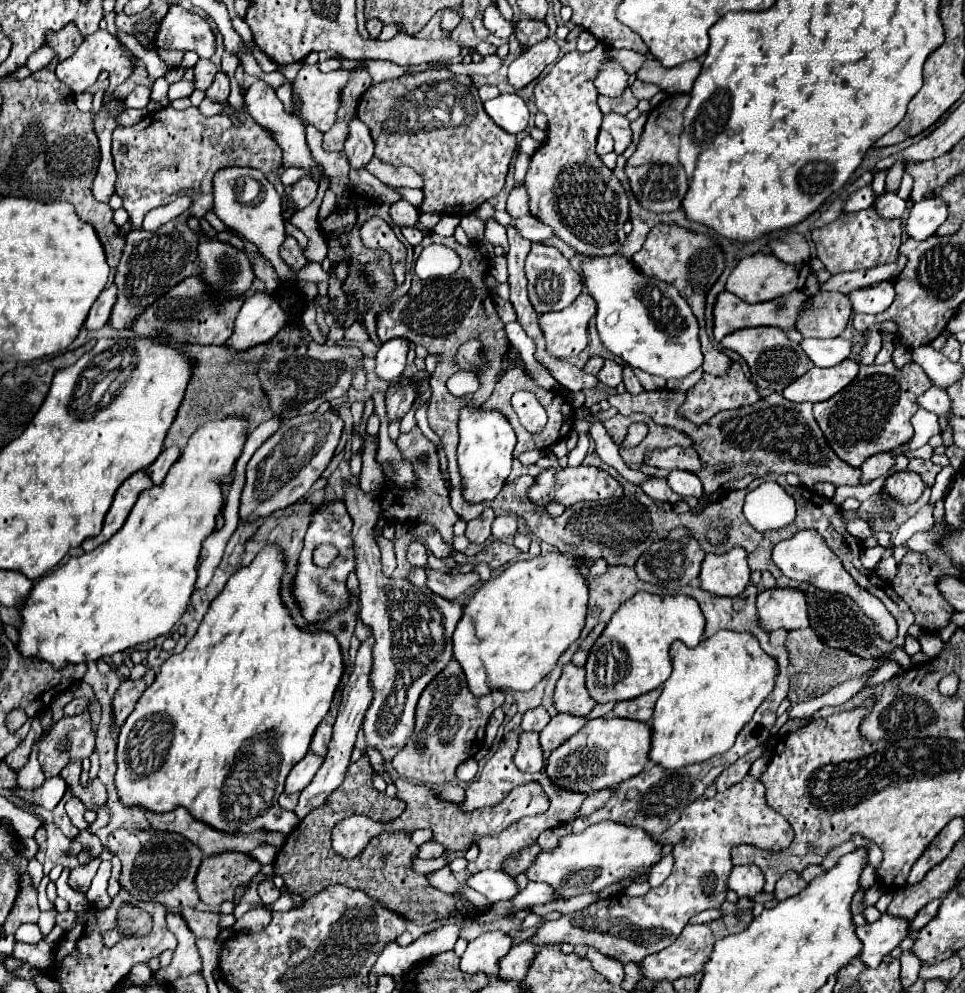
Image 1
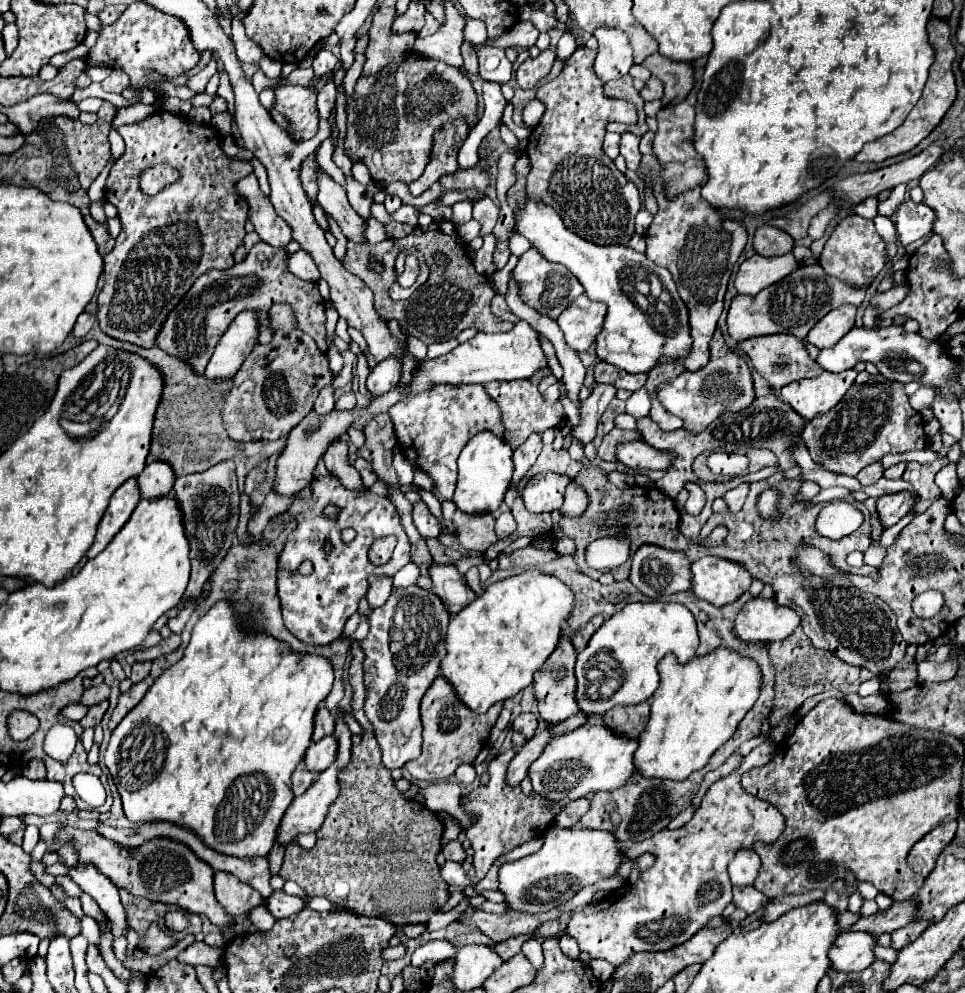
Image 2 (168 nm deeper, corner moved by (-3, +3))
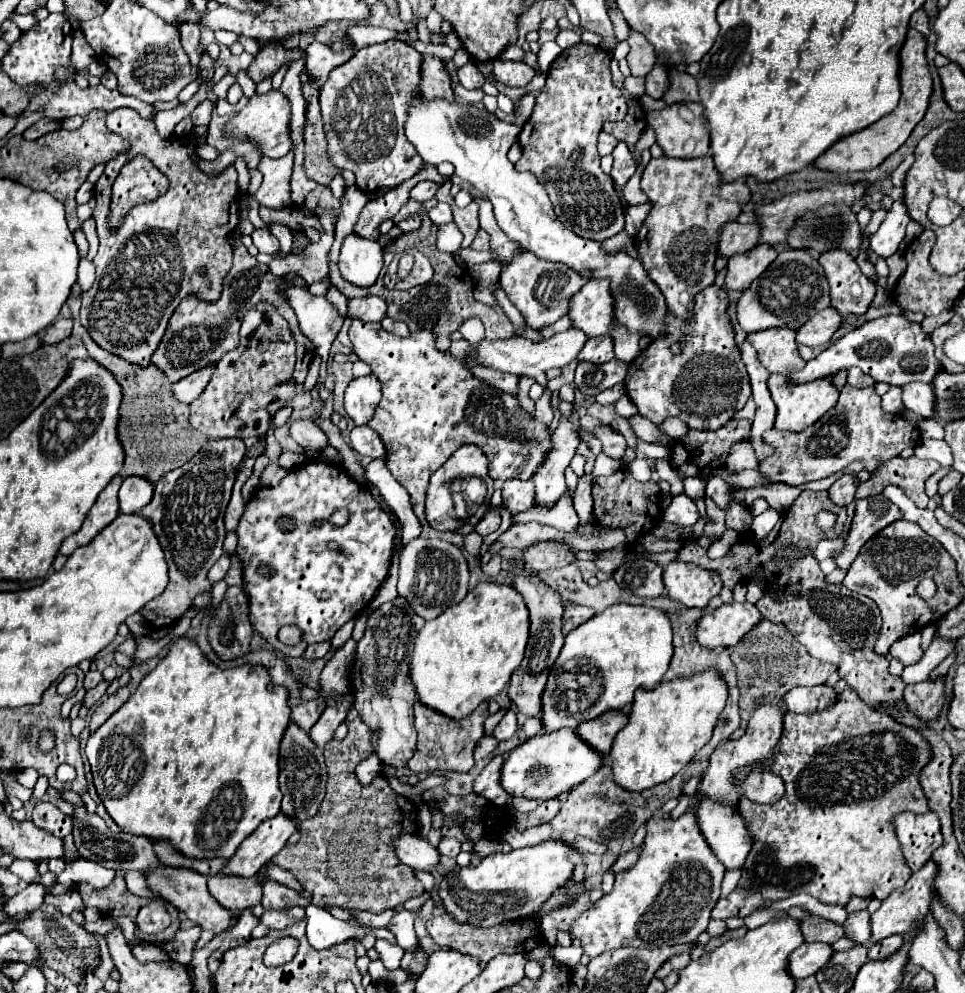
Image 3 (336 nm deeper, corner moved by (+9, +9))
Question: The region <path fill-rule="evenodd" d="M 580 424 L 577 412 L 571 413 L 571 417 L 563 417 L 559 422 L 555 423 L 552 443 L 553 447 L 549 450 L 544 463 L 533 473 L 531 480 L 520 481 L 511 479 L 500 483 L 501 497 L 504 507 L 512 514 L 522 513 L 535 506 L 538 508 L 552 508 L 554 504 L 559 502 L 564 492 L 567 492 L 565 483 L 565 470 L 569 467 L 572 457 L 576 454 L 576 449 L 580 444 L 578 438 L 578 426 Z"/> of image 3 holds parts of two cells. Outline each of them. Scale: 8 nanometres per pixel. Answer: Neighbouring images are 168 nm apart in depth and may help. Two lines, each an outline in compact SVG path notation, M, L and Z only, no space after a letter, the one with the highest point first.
M577 412L571 417L563 417L555 423L552 443L544 463L533 473L531 480L535 487L534 507L552 508L559 502L564 492L567 492L565 470L569 467L572 457L580 444L578 426L580 424Z
M511 479L500 483L504 507L512 514L522 513L534 507L535 487L532 480Z

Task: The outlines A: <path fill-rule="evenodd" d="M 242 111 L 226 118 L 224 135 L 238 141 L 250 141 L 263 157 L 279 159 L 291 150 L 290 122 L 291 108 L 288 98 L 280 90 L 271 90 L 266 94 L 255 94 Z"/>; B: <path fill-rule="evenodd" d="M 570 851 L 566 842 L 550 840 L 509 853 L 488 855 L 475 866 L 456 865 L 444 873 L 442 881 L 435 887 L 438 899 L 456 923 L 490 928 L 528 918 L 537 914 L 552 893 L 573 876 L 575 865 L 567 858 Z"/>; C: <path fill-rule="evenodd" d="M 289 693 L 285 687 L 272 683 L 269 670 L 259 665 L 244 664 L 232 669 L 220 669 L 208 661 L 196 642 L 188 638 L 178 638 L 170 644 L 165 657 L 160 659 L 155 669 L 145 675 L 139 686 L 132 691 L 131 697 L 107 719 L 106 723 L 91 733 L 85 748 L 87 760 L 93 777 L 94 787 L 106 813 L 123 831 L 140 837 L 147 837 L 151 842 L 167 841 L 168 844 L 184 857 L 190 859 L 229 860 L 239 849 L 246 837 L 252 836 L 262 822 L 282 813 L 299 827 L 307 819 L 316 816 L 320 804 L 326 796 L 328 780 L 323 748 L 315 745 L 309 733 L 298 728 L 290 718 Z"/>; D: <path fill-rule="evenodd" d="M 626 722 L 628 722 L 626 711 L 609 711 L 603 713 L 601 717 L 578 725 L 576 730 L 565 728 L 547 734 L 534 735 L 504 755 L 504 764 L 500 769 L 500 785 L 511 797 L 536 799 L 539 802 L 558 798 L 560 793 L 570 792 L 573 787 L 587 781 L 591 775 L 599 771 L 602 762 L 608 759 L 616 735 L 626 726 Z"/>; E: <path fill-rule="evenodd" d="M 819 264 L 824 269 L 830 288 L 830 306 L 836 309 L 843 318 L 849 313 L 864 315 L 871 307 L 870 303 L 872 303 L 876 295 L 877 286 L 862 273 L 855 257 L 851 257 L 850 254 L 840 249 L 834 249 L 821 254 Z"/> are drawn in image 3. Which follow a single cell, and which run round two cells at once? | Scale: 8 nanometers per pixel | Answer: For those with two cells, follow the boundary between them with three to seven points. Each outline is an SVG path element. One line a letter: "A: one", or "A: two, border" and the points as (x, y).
A: one
B: one
C: two, border (291, 720), (279, 741), (278, 788), (282, 795), (279, 812)
D: two, border (575, 730), (584, 741), (605, 758)
E: one

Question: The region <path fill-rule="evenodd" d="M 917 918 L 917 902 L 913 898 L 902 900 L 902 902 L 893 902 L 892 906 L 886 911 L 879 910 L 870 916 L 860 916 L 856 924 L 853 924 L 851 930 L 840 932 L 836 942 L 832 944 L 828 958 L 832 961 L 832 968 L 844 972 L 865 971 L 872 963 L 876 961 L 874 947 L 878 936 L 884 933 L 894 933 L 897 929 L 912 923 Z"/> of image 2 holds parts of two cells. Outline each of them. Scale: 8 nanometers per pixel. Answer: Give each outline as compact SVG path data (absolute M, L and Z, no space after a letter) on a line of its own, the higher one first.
M913 898L893 902L886 911L879 910L870 916L860 916L851 931L869 931L874 936L882 936L884 933L894 933L897 929L912 923L917 918L917 902Z
M869 931L840 932L828 952L832 968L844 972L865 971L876 961L876 941L879 941L878 936Z

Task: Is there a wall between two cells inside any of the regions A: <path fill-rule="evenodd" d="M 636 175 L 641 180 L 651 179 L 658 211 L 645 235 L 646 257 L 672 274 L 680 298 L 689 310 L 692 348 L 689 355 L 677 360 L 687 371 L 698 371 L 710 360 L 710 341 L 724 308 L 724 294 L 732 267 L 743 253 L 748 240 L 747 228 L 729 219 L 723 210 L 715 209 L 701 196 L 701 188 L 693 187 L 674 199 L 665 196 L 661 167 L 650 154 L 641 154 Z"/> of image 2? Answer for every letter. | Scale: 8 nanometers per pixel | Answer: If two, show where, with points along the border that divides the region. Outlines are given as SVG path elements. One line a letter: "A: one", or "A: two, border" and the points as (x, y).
A: one

